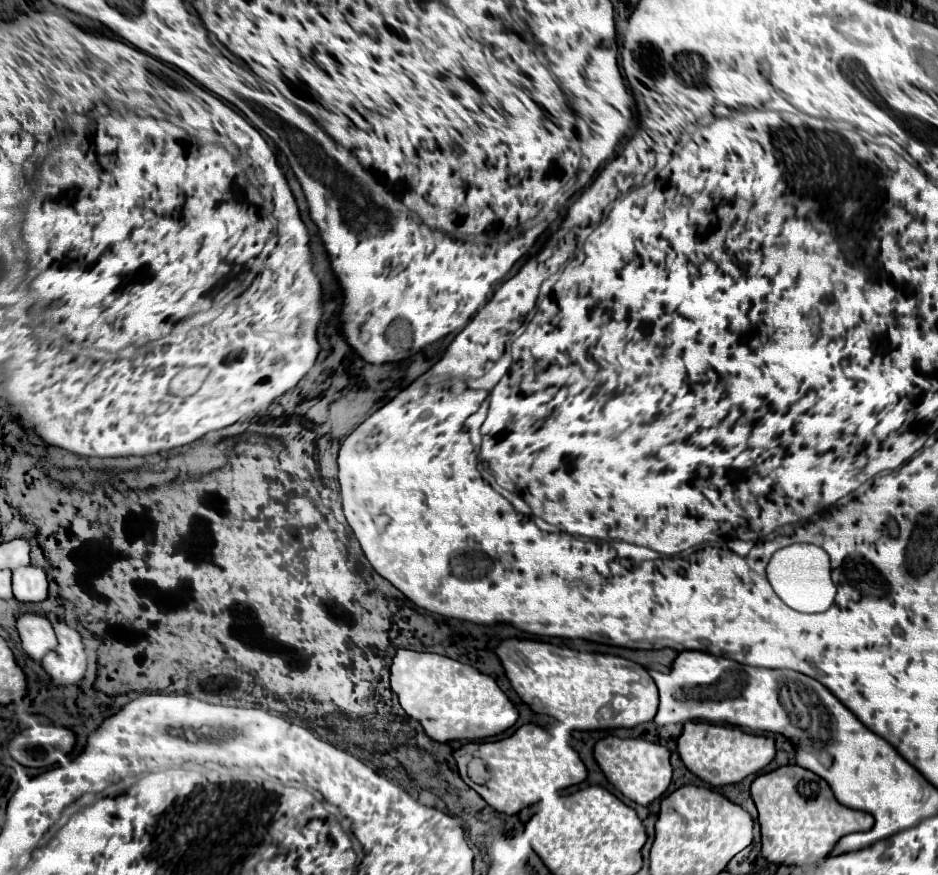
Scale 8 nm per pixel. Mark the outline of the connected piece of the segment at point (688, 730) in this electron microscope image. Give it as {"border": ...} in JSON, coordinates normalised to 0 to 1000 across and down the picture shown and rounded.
{"border":[[[731,826],[723,842],[723,863],[733,881],[759,899],[787,895],[793,888],[814,879],[825,867],[825,845],[793,838],[785,831],[761,826]]]}

